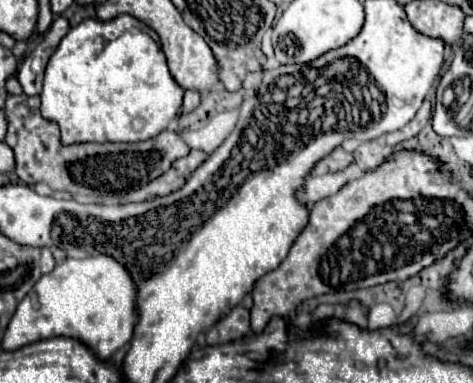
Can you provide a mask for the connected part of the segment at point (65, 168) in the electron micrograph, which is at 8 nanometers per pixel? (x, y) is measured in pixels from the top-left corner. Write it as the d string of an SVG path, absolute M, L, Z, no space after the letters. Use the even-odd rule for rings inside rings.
M8 95L8 135L6 143L14 151L16 175L26 183L48 183L54 191L66 191L70 195L88 195L92 199L122 195L124 191L138 189L160 177L170 165L188 155L190 147L184 143L178 131L162 131L152 139L136 143L82 143L64 147L60 143L58 127L40 115L40 97Z

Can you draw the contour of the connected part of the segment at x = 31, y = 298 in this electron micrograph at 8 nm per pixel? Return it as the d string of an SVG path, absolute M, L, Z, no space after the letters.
M106 253L86 259L68 257L50 273L42 275L34 289L18 303L18 309L6 329L2 349L14 351L38 339L62 335L80 339L96 353L96 357L108 359L134 335L134 327L138 323L136 295L138 291L128 269L114 257Z

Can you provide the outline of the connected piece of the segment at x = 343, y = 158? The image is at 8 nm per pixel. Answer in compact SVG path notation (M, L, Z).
M342 147L334 149L330 157L324 157L312 171L312 175L324 175L324 173L338 173L344 171L348 165L354 163L354 155L350 151L344 151Z

